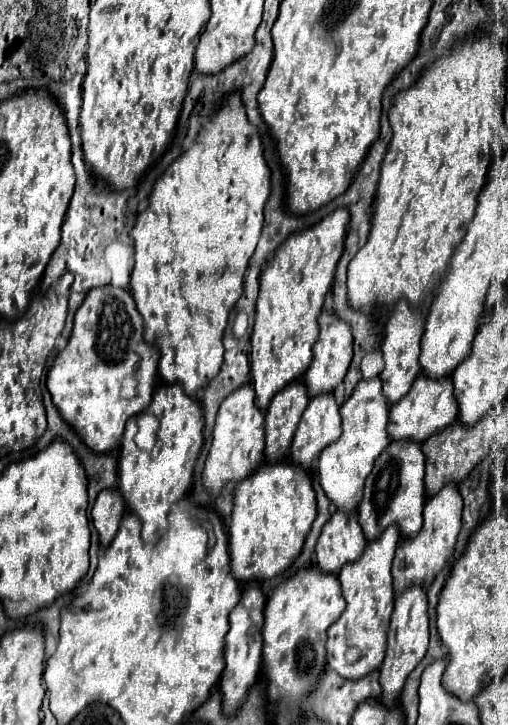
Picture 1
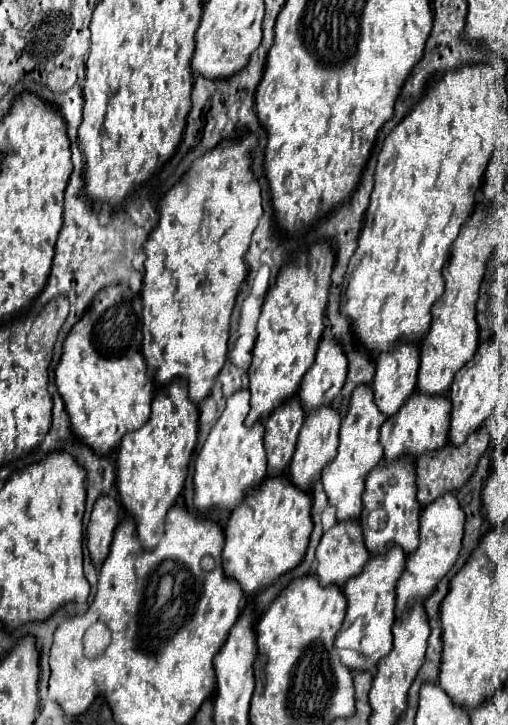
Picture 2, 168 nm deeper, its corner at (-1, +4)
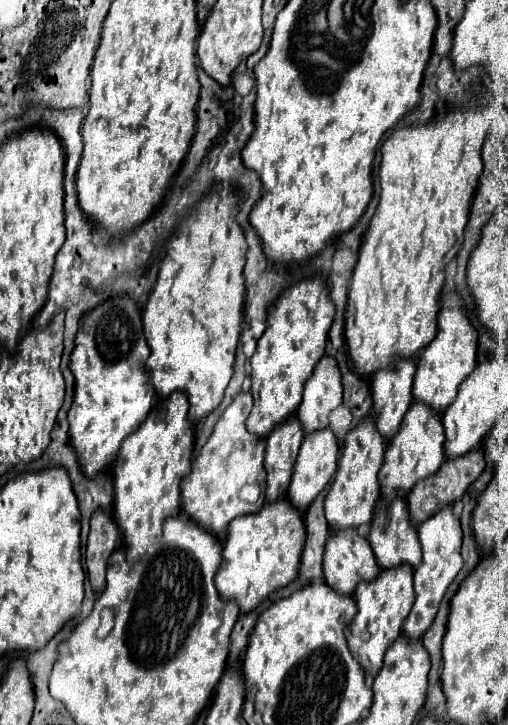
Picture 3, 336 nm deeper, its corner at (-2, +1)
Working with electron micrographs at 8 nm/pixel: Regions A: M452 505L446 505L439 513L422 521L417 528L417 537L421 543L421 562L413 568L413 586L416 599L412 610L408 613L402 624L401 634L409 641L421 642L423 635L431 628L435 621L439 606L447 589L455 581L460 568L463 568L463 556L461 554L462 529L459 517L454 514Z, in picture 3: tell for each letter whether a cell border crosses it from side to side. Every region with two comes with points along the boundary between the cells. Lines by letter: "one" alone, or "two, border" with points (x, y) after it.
A: one

